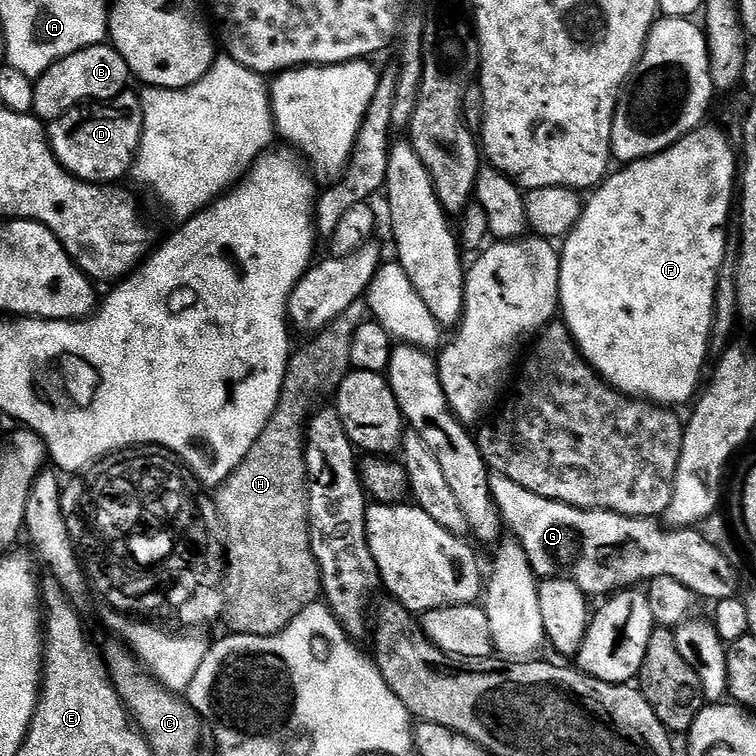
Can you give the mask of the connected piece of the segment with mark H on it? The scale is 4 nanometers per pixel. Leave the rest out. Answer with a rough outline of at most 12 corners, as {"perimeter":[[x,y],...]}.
{"perimeter":[[351,304],[288,357],[280,401],[215,489],[227,631],[321,599],[305,437],[352,368]]}

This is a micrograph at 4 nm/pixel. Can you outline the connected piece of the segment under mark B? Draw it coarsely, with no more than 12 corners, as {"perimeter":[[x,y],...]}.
{"perimeter":[[108,42],[34,80],[32,112],[51,122],[121,96],[128,63]]}

